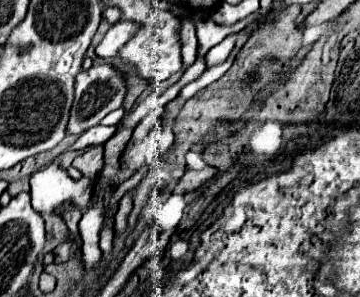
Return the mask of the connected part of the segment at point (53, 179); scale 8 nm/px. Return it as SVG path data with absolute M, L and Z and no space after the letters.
M50 163L48 167L36 171L30 177L30 199L32 199L32 207L38 213L46 213L46 211L56 213L56 207L62 205L64 201L74 201L78 205L78 209L84 209L90 201L90 179L82 177L80 181L74 181L66 173L66 169L62 169L58 163Z

